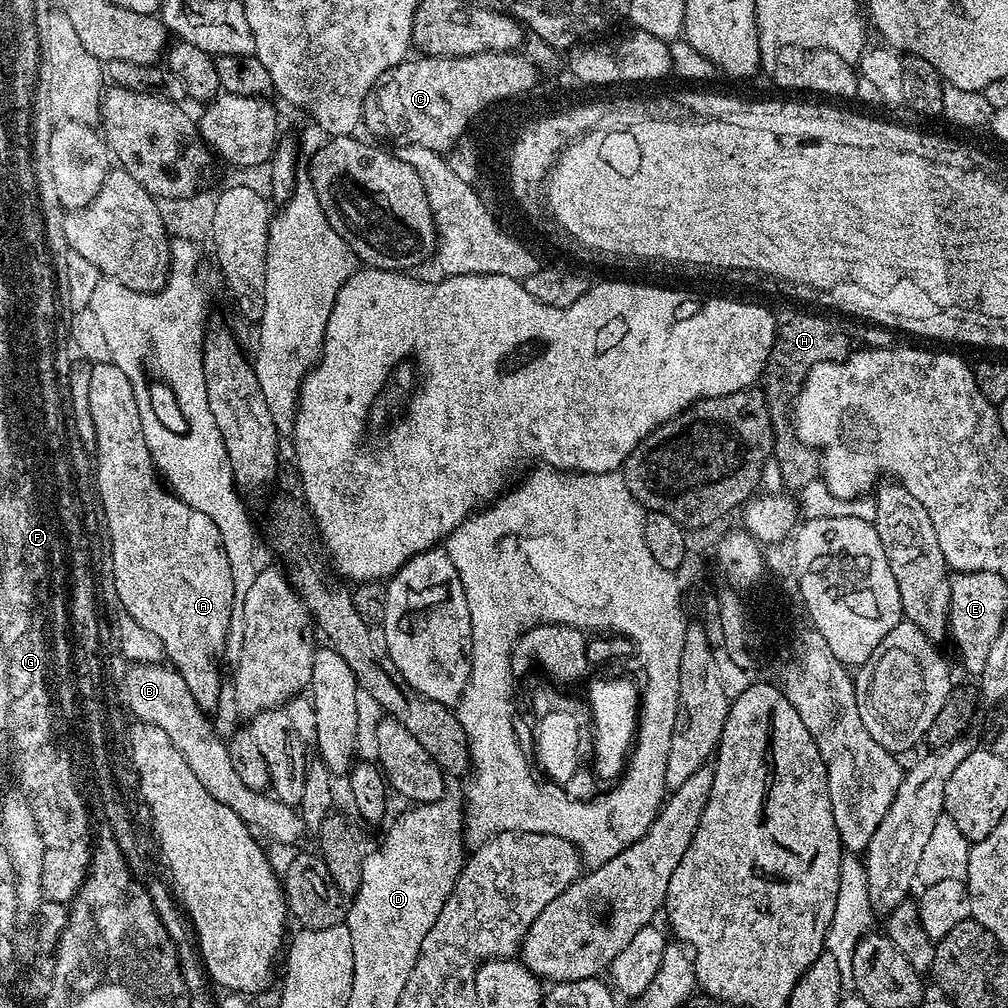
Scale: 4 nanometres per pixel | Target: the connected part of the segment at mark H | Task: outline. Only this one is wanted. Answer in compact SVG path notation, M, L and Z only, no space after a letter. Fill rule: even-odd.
M792 316L789 320L781 319L776 329L776 337L768 355L762 373L762 391L772 415L774 443L772 456L776 468L780 471L780 480L788 490L804 490L817 483L820 472L819 455L810 446L796 439L790 423L790 405L800 393L808 371L818 362L839 360L848 355L850 345L848 336L840 328L835 328L824 316Z

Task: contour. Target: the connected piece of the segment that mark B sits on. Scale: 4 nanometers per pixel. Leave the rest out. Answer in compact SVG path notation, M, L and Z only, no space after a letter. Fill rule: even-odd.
M133 663L132 668L124 676L124 704L133 712L135 719L142 724L158 726L164 731L170 742L182 754L186 766L194 770L194 778L218 798L234 814L244 819L244 823L257 833L265 832L272 840L280 844L292 844L300 835L305 835L304 823L300 821L300 813L293 805L284 804L271 794L246 786L242 778L238 778L238 770L234 770L234 762L230 762L228 745L218 733L212 729L203 709L190 694L190 688L182 678L182 674L171 666L158 664ZM260 831L260 832L259 832Z

